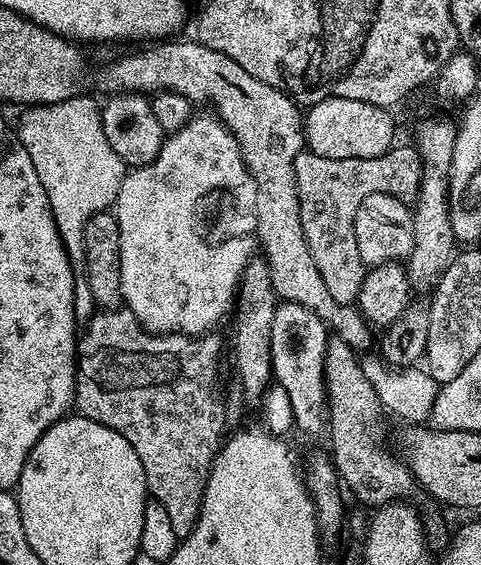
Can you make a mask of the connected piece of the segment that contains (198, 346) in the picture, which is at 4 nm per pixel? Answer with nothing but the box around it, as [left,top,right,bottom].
[74,308,227,540]

